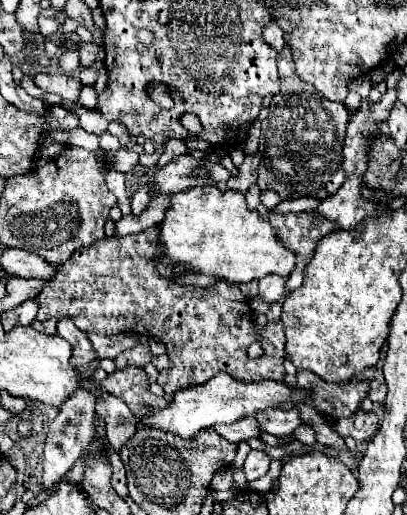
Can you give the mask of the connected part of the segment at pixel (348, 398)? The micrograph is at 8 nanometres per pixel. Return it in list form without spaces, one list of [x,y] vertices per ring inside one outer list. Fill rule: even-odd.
[[[309,370],[297,372],[297,384],[303,390],[311,392],[311,408],[319,410],[321,414],[327,414],[337,420],[347,418],[353,412],[359,410],[359,404],[363,398],[367,398],[371,386],[367,380],[361,382],[349,382],[343,388],[339,384],[329,384],[315,376]]]

